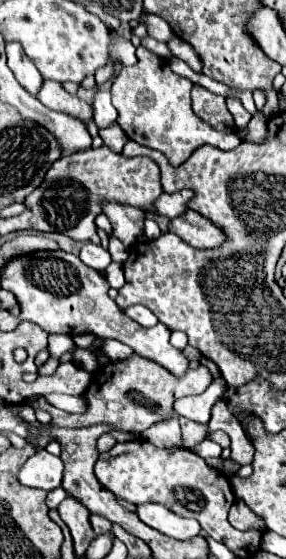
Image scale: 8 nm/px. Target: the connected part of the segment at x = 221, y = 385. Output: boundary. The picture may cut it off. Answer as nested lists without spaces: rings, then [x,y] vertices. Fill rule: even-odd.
[[[219,376],[205,390],[205,394],[183,396],[183,398],[175,400],[175,412],[185,416],[185,418],[189,418],[189,420],[195,420],[195,422],[209,422],[211,408],[213,408],[213,404],[217,400],[221,400],[225,390],[227,390],[227,382],[225,382],[225,378]]]

